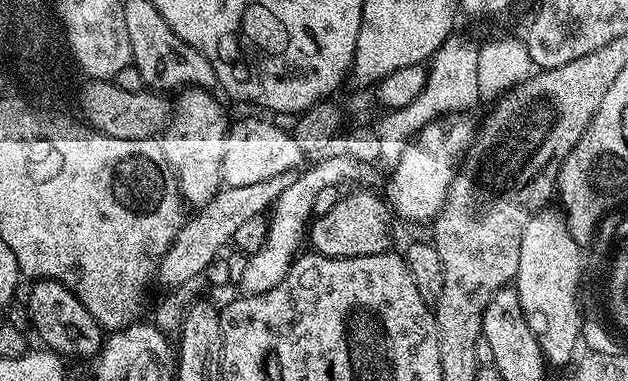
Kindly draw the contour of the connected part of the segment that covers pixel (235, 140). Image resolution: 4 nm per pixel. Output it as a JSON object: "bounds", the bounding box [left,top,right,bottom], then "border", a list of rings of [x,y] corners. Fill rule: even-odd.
{"bounds":[221,120,304,188],"border":[[[239,120],[236,124],[234,121],[227,134],[225,158],[221,162],[223,184],[229,188],[260,184],[298,169],[304,160],[301,146],[297,146],[286,127],[278,128],[267,120]]]}

